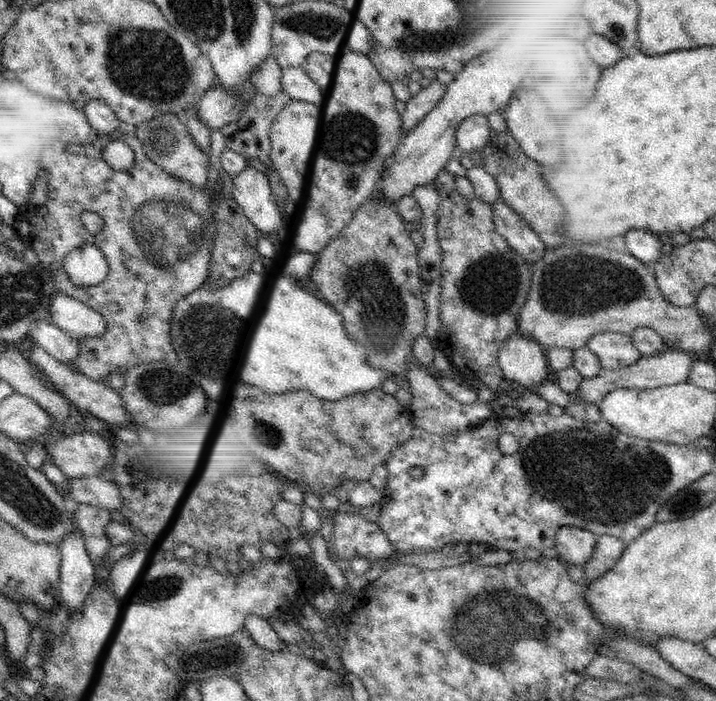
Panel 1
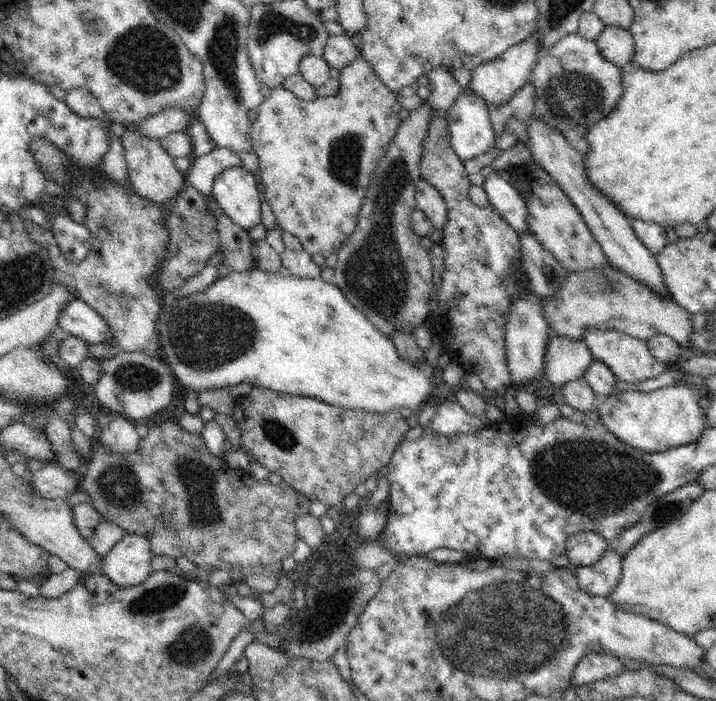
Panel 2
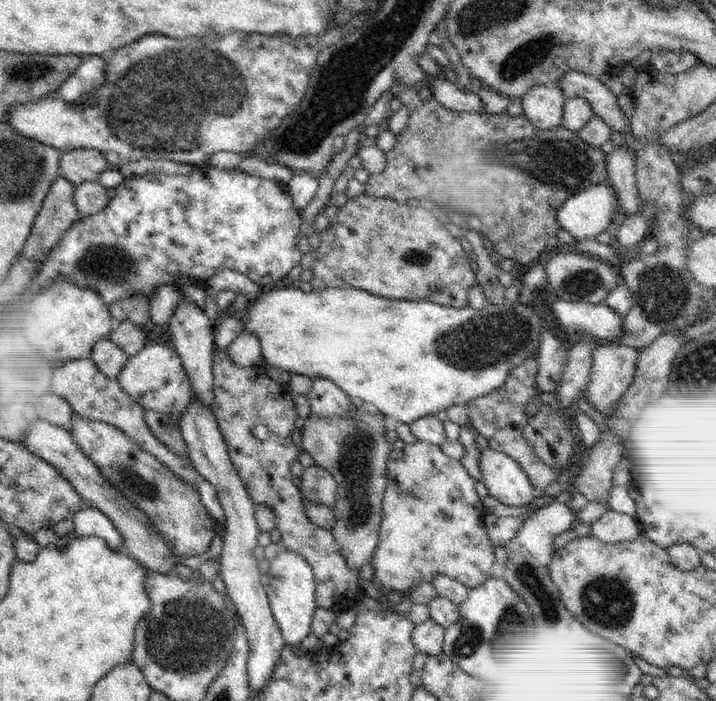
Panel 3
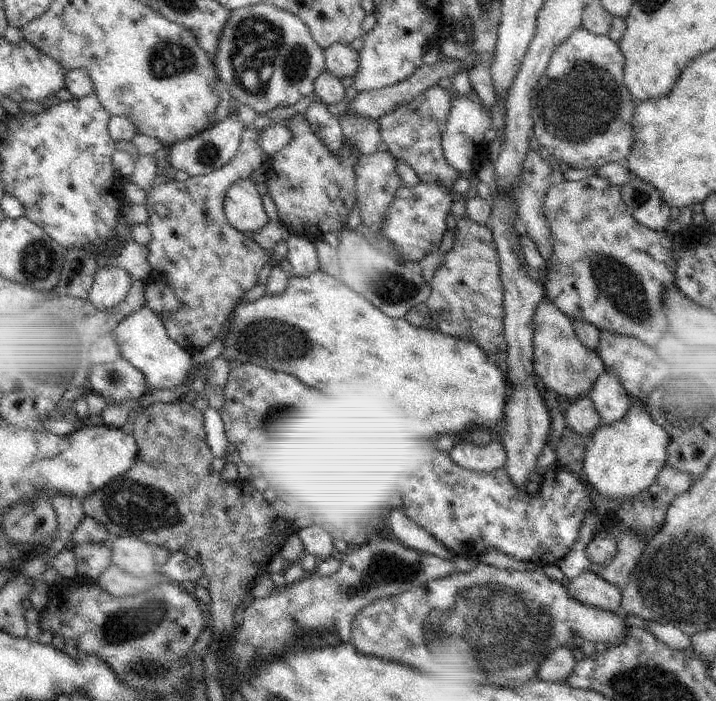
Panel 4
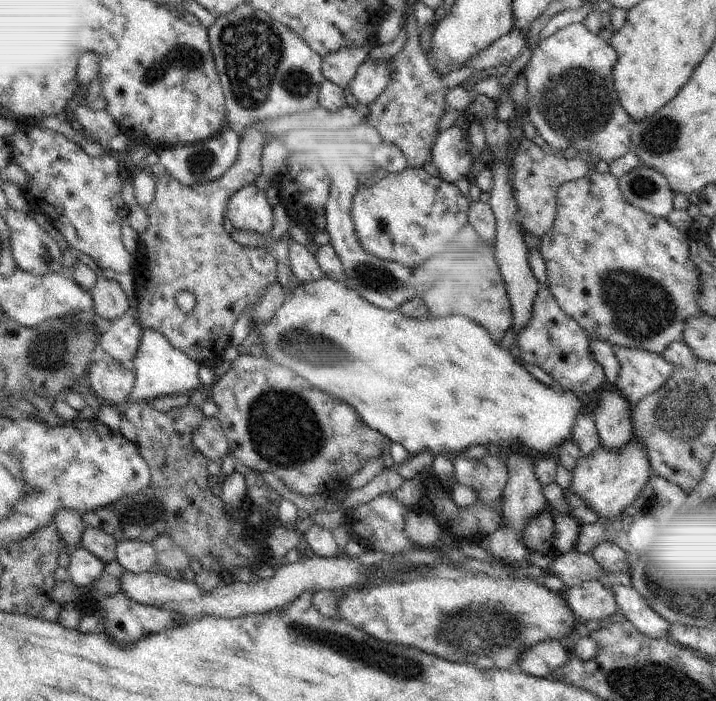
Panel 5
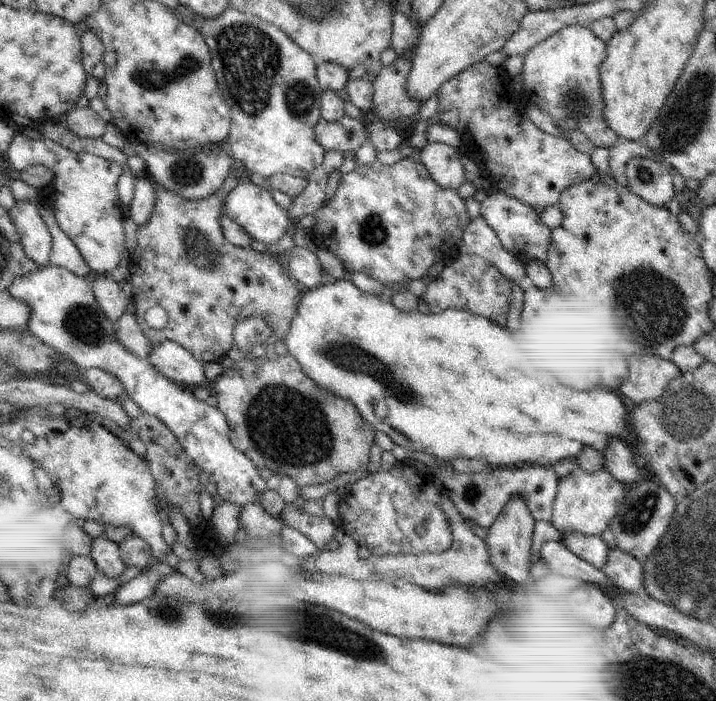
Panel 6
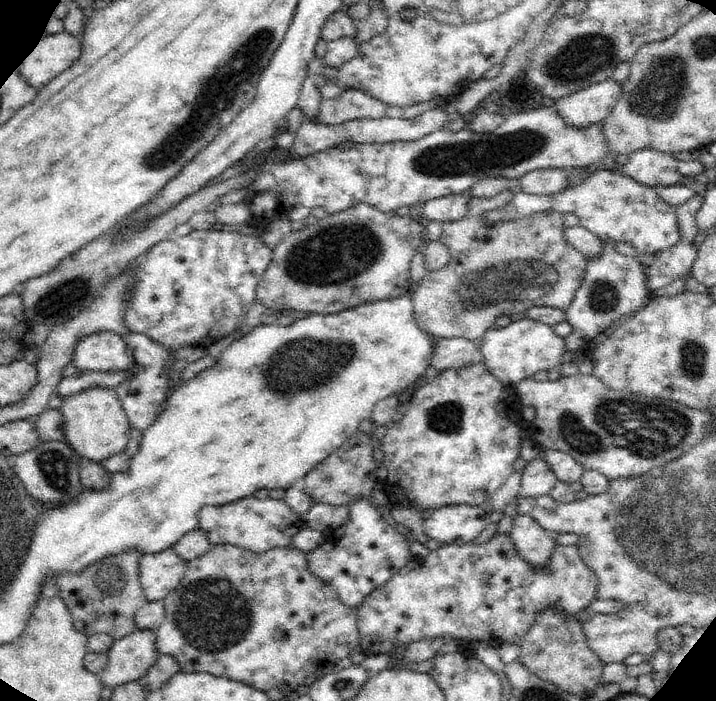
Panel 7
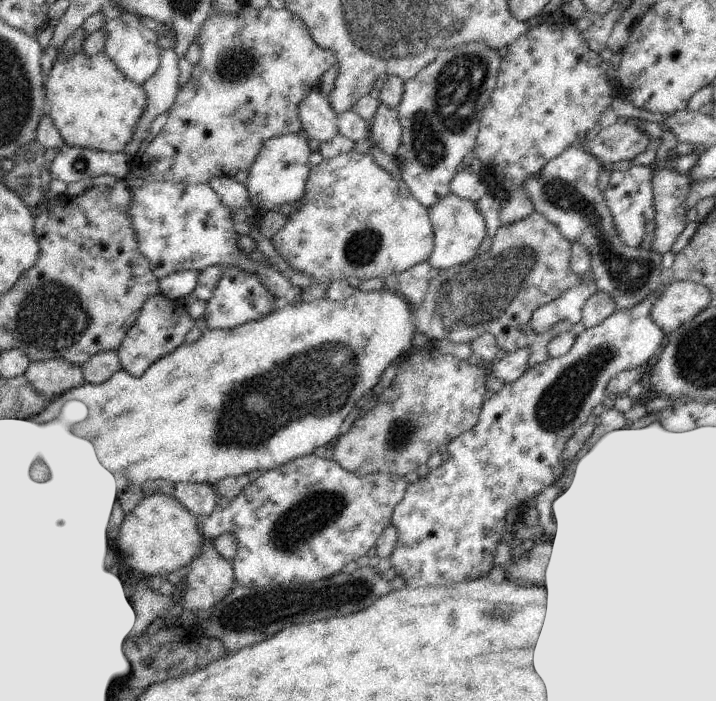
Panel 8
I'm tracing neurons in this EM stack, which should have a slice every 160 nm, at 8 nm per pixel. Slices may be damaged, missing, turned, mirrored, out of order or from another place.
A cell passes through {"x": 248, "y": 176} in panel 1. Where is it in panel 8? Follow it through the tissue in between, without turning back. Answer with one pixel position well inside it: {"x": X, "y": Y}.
{"x": 457, "y": 229}

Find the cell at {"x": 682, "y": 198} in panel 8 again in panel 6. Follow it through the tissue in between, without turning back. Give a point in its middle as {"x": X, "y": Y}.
{"x": 36, "y": 236}

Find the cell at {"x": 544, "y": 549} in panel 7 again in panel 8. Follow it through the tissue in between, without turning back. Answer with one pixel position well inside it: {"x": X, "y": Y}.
{"x": 317, "y": 118}

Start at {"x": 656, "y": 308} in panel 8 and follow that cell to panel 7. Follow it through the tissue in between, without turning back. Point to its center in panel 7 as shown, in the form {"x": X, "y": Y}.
{"x": 591, "y": 105}

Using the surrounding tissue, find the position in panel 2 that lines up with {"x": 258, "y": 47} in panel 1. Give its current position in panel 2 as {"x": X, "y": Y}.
{"x": 248, "y": 43}

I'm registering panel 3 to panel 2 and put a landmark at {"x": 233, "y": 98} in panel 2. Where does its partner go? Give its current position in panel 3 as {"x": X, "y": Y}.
{"x": 526, "y": 577}

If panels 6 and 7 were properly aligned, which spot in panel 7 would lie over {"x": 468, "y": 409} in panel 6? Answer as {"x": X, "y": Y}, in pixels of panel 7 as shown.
{"x": 246, "y": 404}

